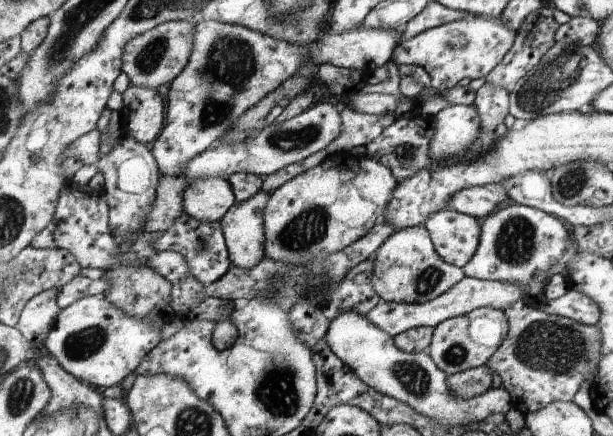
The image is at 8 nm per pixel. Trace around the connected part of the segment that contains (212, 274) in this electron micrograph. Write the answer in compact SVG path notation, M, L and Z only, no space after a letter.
M186 211L170 230L159 236L153 247L158 251L176 251L180 253L188 263L190 274L203 284L203 288L223 278L233 267L222 222L205 223L196 220Z

